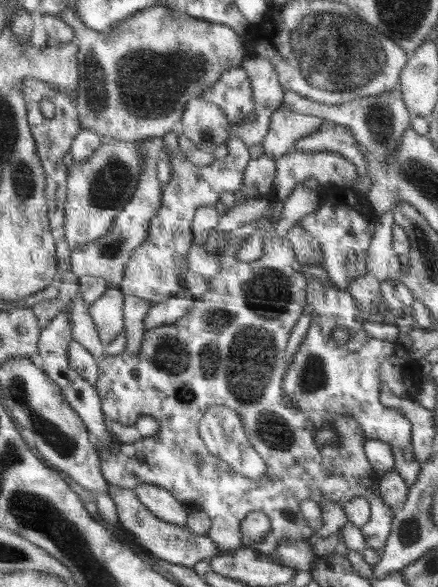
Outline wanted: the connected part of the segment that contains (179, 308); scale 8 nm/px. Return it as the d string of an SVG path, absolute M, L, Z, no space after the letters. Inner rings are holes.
M186 291L185 293L166 299L167 301L153 304L143 320L144 328L148 330L154 327L169 325L177 321L177 319L185 317L191 311L193 303L195 303L194 298Z

